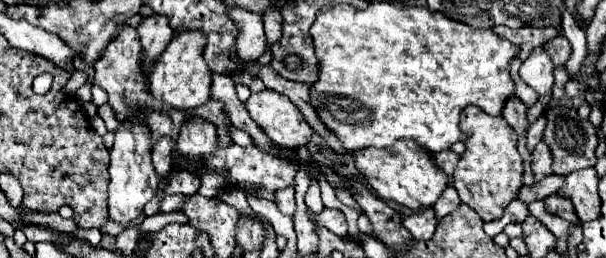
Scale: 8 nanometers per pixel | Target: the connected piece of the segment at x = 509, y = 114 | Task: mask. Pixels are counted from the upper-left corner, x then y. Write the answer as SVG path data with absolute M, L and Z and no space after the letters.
M514 98L514 102L508 102L508 106L504 108L504 120L516 130L518 134L518 152L524 158L524 184L526 186L534 186L536 180L532 176L532 154L526 148L526 130L528 130L528 120L526 120L526 106Z

